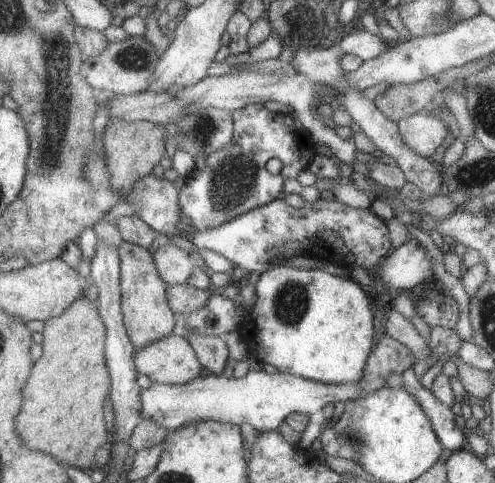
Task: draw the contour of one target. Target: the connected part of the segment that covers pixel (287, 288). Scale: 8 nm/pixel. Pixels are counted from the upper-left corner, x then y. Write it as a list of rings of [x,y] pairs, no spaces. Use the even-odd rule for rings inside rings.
[[[274,266],[270,271],[265,271],[259,275],[260,280],[255,285],[256,305],[247,314],[248,318],[244,324],[244,335],[248,339],[250,346],[250,356],[264,365],[270,364],[275,366],[280,373],[289,373],[304,379],[314,380],[323,384],[345,384],[345,383],[358,383],[363,376],[368,358],[375,348],[377,338],[375,336],[374,315],[375,315],[375,302],[371,296],[368,295],[362,286],[356,282],[352,277],[339,278],[332,276],[332,274],[324,272],[319,269],[315,270],[300,270],[298,268],[290,268],[290,266]]]

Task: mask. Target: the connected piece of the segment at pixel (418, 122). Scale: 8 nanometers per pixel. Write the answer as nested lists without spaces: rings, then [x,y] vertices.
[[[425,111],[404,116],[397,126],[401,140],[426,159],[432,159],[433,152],[451,132],[446,122]]]

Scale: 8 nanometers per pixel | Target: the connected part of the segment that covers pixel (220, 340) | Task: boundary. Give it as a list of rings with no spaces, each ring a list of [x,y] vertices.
[[[194,333],[189,342],[202,367],[215,375],[223,374],[229,358],[227,342],[223,336]]]

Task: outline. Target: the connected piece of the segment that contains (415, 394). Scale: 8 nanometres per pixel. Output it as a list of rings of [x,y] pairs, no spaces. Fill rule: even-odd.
[[[412,367],[407,369],[402,374],[400,382],[396,381],[395,384],[402,386],[420,404],[423,412],[431,421],[434,433],[444,450],[454,452],[464,447],[467,436],[463,430],[458,428],[457,416],[452,412],[452,408],[442,404],[430,390],[427,390],[418,381]]]

